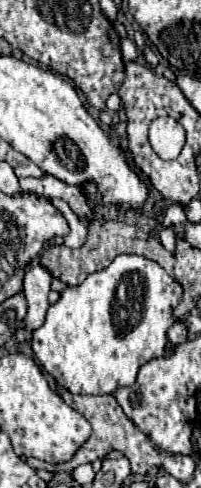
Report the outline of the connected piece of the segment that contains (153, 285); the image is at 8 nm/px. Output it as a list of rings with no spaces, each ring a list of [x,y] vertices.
[[[124,253],[124,255],[118,255],[106,269],[88,275],[88,277],[84,279],[84,283],[80,283],[78,287],[66,287],[66,289],[62,291],[60,299],[58,299],[54,305],[50,305],[44,325],[34,331],[34,337],[32,337],[32,351],[34,351],[36,359],[38,359],[38,363],[40,363],[62,387],[66,387],[70,393],[82,393],[82,395],[110,395],[110,393],[114,393],[114,391],[120,389],[120,387],[134,385],[134,379],[136,379],[138,369],[140,369],[146,361],[150,361],[150,359],[154,359],[154,357],[162,357],[162,355],[166,353],[166,343],[168,343],[168,337],[166,337],[166,335],[168,335],[168,329],[170,329],[172,323],[174,323],[174,315],[172,315],[172,313],[174,313],[174,309],[178,307],[180,299],[182,299],[182,287],[180,287],[180,283],[174,281],[156,261],[150,261],[150,259],[142,257],[142,255],[126,255],[126,253]]]

